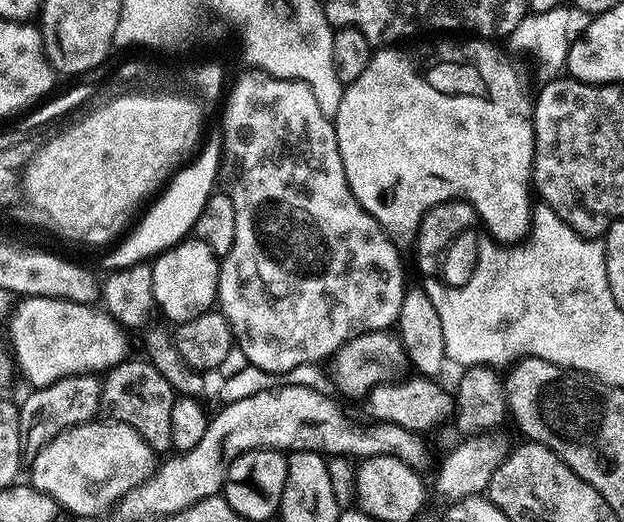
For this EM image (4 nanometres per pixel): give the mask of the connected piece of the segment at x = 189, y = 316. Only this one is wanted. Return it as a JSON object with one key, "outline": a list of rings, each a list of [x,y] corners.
{"outline":[[[185,238],[156,256],[151,265],[154,274],[155,307],[164,311],[165,321],[173,320],[173,325],[179,326],[198,318],[204,312],[213,311],[218,300],[216,291],[220,281],[220,260],[214,250],[206,246],[206,242]]]}

